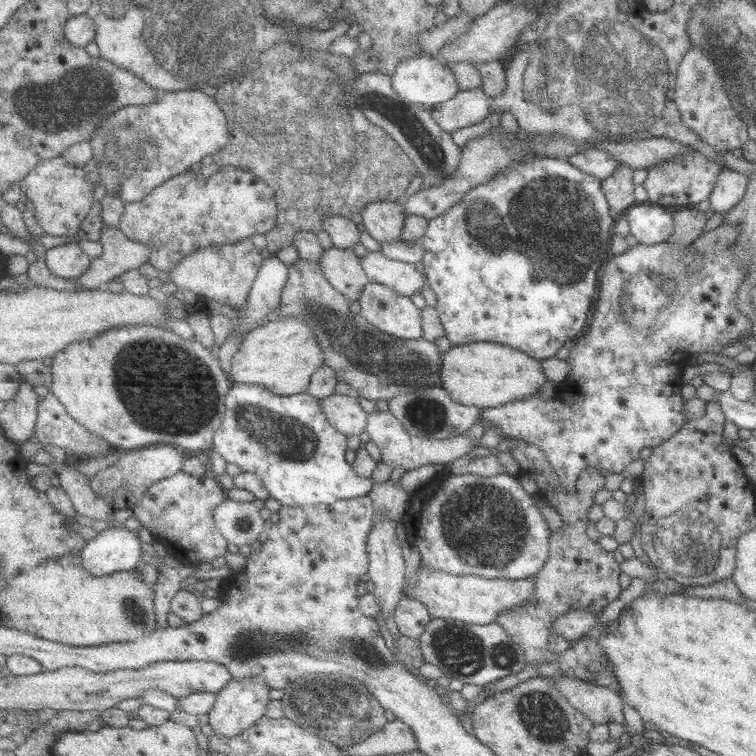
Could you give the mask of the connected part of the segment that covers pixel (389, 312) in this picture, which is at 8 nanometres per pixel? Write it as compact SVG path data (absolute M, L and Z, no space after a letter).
M371 281L363 289L361 298L358 300L362 305L361 314L365 321L369 321L379 330L396 336L397 338L419 340L424 338L424 322L422 310L413 304L409 296L399 294L390 286Z

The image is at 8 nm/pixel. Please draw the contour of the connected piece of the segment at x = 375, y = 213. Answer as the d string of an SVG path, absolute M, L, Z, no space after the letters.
M378 200L362 210L362 224L366 232L381 245L389 241L401 241L408 214L405 204L398 201Z

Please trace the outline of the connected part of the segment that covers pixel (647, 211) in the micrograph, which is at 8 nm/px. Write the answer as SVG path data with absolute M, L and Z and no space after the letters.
M639 202L624 214L630 233L642 245L666 242L673 232L673 213L667 207L649 202Z

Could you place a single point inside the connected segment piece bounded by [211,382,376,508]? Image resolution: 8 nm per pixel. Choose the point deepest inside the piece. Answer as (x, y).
(287, 441)

